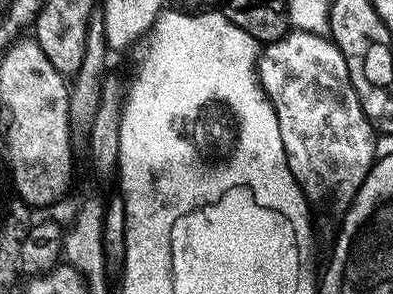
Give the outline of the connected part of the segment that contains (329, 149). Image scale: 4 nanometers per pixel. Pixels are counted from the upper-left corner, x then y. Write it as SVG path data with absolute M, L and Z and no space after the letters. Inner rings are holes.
M292 29L281 40L266 43L262 47L257 73L267 99L277 112L277 128L281 128L281 144L287 153L291 174L303 190L308 203L316 211L324 210L325 213L336 216L346 214L356 192L361 188L361 184L365 184L372 166L377 161L377 132L363 114L357 92L349 80L345 56L341 56L330 37L322 38Z

